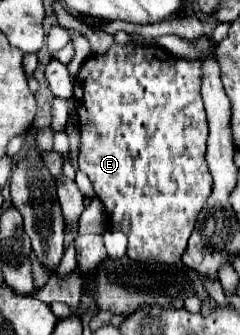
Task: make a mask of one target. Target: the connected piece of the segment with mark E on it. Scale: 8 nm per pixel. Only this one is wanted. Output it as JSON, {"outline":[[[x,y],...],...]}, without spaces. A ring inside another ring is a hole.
{"outline":[[[133,42],[129,46],[113,46],[107,54],[103,56],[89,56],[79,74],[75,76],[75,102],[77,102],[77,116],[79,116],[79,134],[81,134],[81,148],[79,148],[79,170],[83,174],[89,176],[97,198],[101,200],[107,218],[111,222],[111,230],[123,232],[129,238],[129,246],[127,246],[127,256],[131,260],[139,260],[139,262],[147,262],[147,260],[155,260],[159,264],[167,264],[167,266],[175,266],[181,264],[181,256],[185,252],[187,240],[195,228],[195,220],[199,210],[203,208],[207,196],[211,194],[213,182],[211,182],[211,174],[207,168],[207,160],[205,160],[205,152],[207,152],[207,116],[203,110],[203,100],[201,100],[201,80],[203,80],[203,66],[199,60],[183,60],[173,56],[171,52],[167,52],[163,46],[159,44],[139,44]]]}

